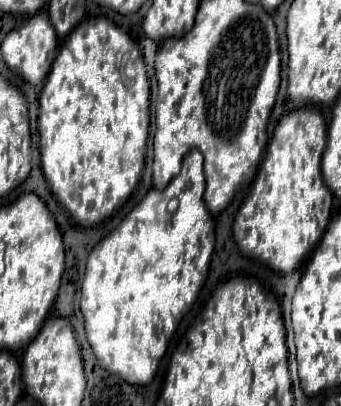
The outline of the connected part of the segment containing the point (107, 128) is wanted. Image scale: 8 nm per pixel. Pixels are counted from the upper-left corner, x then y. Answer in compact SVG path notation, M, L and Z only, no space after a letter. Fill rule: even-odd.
M89 17L85 21L81 21L81 25L77 25L77 29L73 29L73 33L69 37L65 37L57 59L53 61L51 73L45 81L45 87L39 95L39 145L41 145L41 167L45 173L45 179L53 191L53 195L59 199L59 203L69 211L69 215L83 227L91 227L91 225L99 225L103 219L107 219L117 207L121 207L129 195L133 193L133 189L137 187L139 179L141 179L141 171L145 167L145 153L147 153L147 137L149 137L149 79L147 79L147 71L145 71L145 63L143 63L143 55L139 51L139 47L133 43L133 39L119 29L111 19L105 17Z

